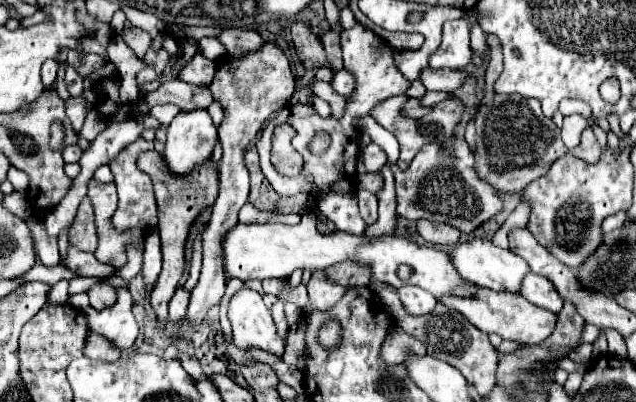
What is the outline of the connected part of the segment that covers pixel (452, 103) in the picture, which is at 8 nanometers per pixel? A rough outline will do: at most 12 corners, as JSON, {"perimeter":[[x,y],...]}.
{"perimeter":[[407,95],[379,103],[371,115],[401,145],[407,169],[427,143],[451,145],[465,113],[445,99],[423,119],[403,113]]}

